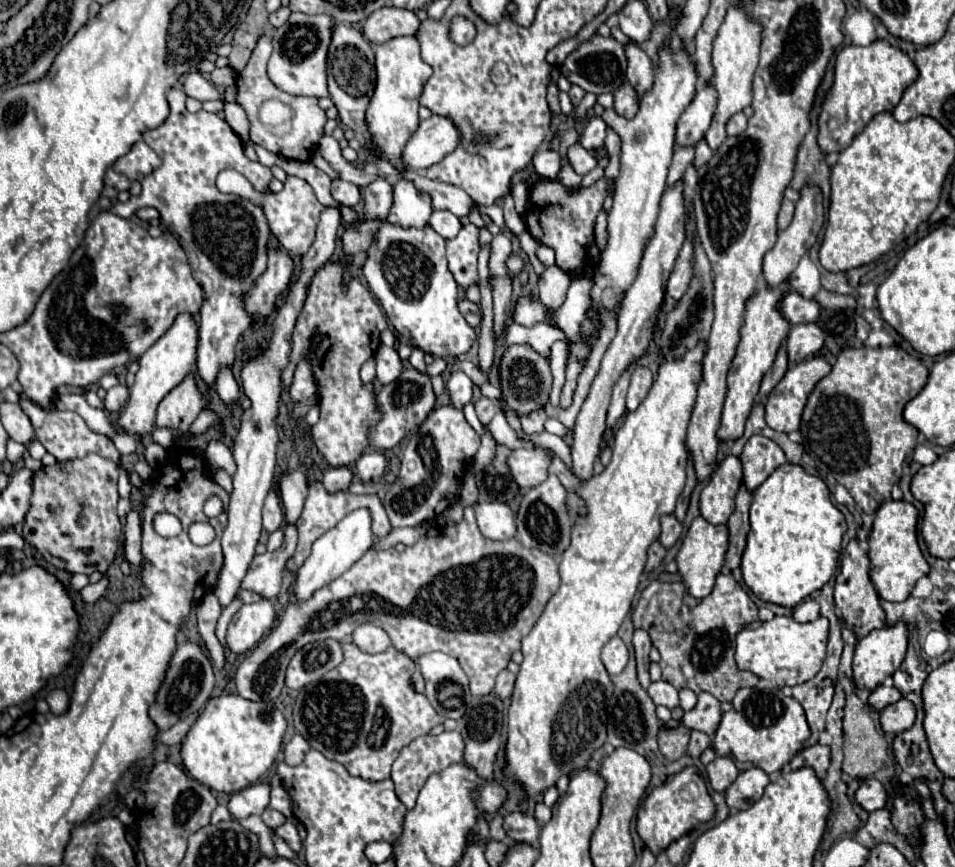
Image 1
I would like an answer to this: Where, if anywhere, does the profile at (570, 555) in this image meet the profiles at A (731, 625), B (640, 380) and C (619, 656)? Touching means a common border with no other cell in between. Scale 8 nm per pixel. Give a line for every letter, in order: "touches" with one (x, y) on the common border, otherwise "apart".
A: touches (632, 607)
B: touches (644, 398)
C: touches (601, 658)

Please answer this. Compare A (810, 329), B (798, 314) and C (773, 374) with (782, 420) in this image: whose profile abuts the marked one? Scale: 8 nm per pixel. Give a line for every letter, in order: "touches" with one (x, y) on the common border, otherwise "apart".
A: touches (804, 359)
B: apart
C: touches (779, 380)

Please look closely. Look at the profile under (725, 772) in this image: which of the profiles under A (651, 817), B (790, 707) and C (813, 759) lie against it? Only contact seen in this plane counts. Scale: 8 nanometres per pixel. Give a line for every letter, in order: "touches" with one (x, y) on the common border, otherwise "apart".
A: touches (707, 781)
B: touches (732, 760)
C: apart

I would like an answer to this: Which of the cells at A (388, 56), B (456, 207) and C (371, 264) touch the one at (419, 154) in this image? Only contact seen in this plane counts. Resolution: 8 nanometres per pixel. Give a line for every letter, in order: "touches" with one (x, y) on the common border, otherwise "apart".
A: touches (408, 141)
B: touches (414, 170)
C: apart

